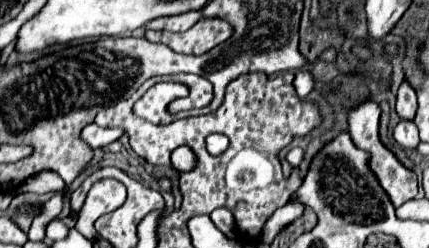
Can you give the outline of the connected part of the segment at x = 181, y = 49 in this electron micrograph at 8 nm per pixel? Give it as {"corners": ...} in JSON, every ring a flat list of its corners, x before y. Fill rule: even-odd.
{"corners":[[201,18,187,32,171,34,171,32,153,32,147,30,145,38,151,42,159,42,169,46,179,54,205,54,211,48,223,44,231,36,231,24,215,18]]}

